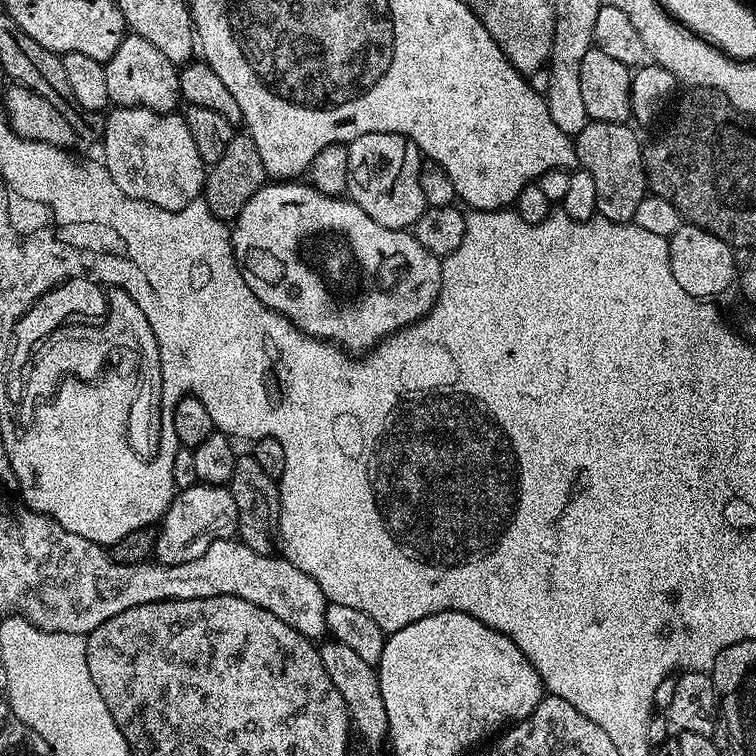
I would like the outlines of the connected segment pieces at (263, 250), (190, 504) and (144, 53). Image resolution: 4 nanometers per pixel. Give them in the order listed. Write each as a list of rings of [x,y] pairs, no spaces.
[[[296,178],[264,183],[246,202],[246,206],[242,206],[230,231],[232,254],[236,257],[236,265],[240,268],[246,286],[250,286],[254,295],[270,310],[286,317],[298,331],[305,332],[308,336],[319,336],[321,340],[329,341],[349,354],[363,353],[364,344],[375,345],[398,329],[405,328],[415,320],[421,320],[436,305],[436,300],[440,297],[440,260],[434,254],[430,254],[426,246],[420,245],[413,238],[411,231],[378,226],[378,222],[374,222],[374,218],[370,218],[370,214],[366,214],[366,210],[359,208],[352,200],[322,194],[311,184]]]
[[[197,482],[189,488],[181,488],[159,521],[155,559],[162,564],[194,562],[202,558],[214,542],[235,537],[237,522],[238,506],[234,506],[234,498],[227,487]]]
[[[135,34],[125,35],[112,57],[104,61],[104,69],[106,70],[106,86],[113,105],[121,108],[149,108],[155,112],[170,112],[177,107],[176,103],[177,105],[181,103],[182,97],[178,86],[180,74],[177,65],[172,64],[170,58],[166,58],[162,50],[158,50],[158,46],[146,42],[146,38]]]

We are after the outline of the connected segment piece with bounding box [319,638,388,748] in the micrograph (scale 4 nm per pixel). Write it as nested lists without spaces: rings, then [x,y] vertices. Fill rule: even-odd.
[[[328,638],[319,645],[322,666],[326,666],[326,674],[330,674],[330,682],[342,694],[342,702],[346,702],[348,719],[351,727],[372,748],[385,747],[388,740],[388,723],[386,722],[386,704],[382,702],[380,677],[377,669],[367,664],[356,651],[350,650],[342,642]]]

